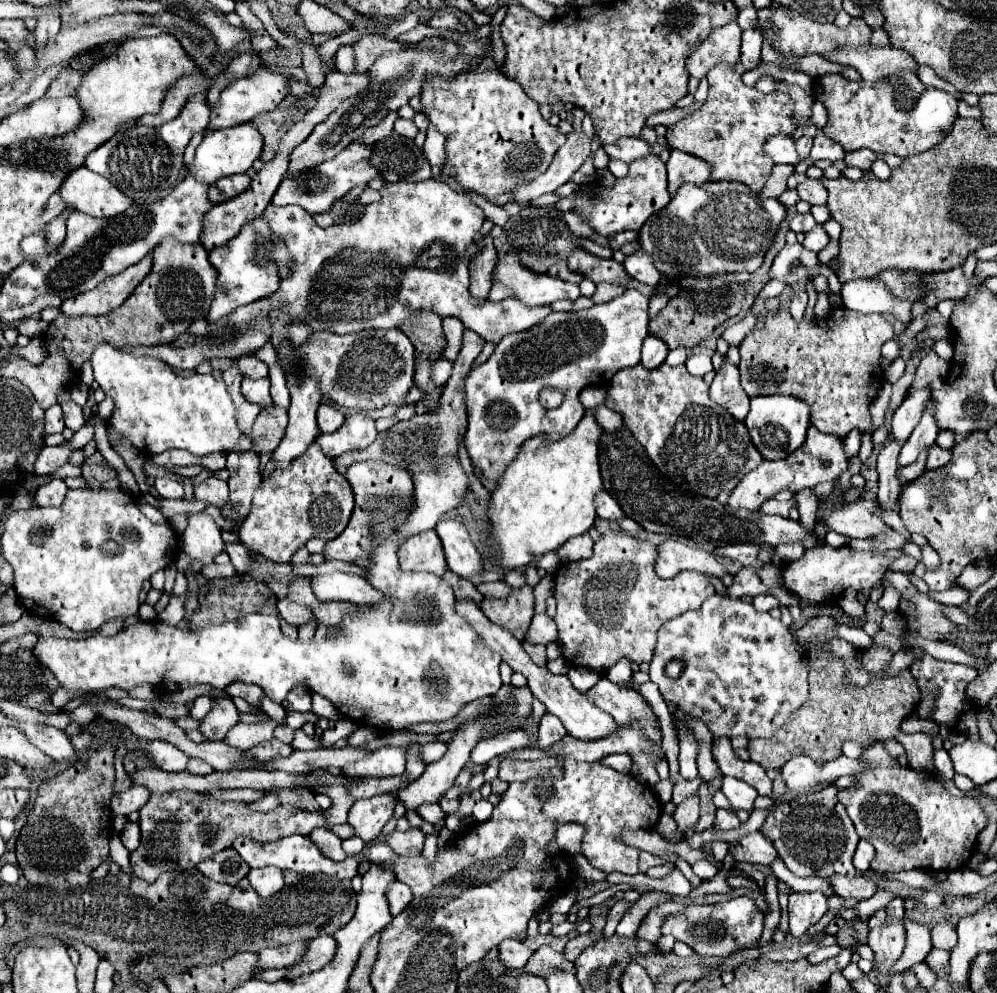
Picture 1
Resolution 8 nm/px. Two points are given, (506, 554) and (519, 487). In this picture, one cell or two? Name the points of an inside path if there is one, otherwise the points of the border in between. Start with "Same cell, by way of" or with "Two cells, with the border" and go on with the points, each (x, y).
Same cell, by way of (515, 534)

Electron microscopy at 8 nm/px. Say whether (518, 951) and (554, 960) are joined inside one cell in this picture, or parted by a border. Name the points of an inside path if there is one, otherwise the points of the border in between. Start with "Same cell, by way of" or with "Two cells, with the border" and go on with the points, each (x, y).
Two cells, with the border (507, 968), (521, 969), (522, 967), (525, 967), (528, 964), (530, 957), (535, 952)

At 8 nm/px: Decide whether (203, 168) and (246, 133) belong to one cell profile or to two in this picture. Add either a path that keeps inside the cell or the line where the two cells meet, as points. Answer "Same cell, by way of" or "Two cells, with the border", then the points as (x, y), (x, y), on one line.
Same cell, by way of (207, 156), (220, 151), (236, 148)

